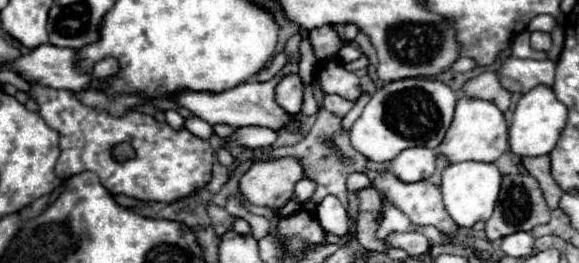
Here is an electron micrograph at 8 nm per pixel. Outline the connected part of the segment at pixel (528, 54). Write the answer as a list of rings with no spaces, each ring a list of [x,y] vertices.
[[[527,30],[515,38],[511,50],[513,50],[513,56],[515,58],[531,58],[531,60],[545,60],[547,58],[545,52],[535,52],[529,46],[529,32]]]

